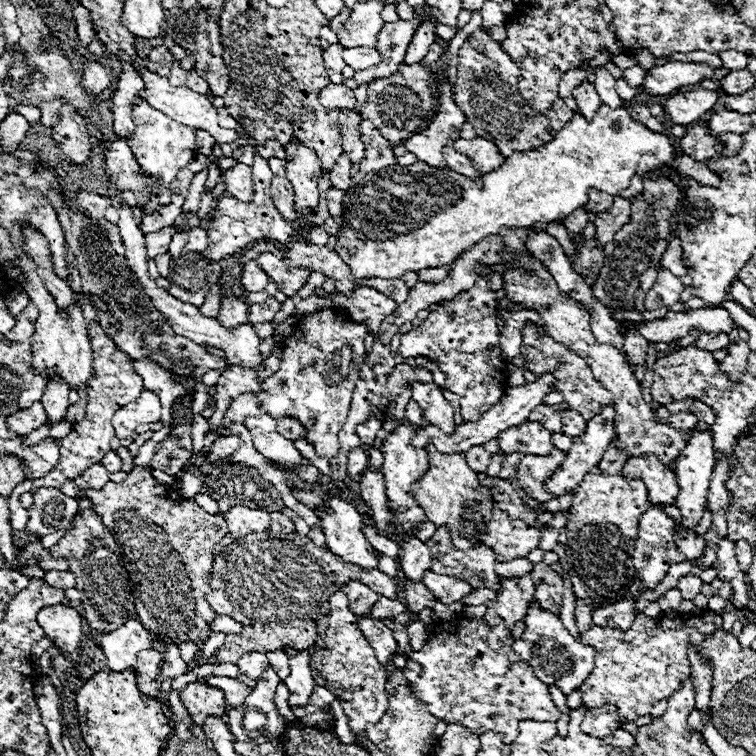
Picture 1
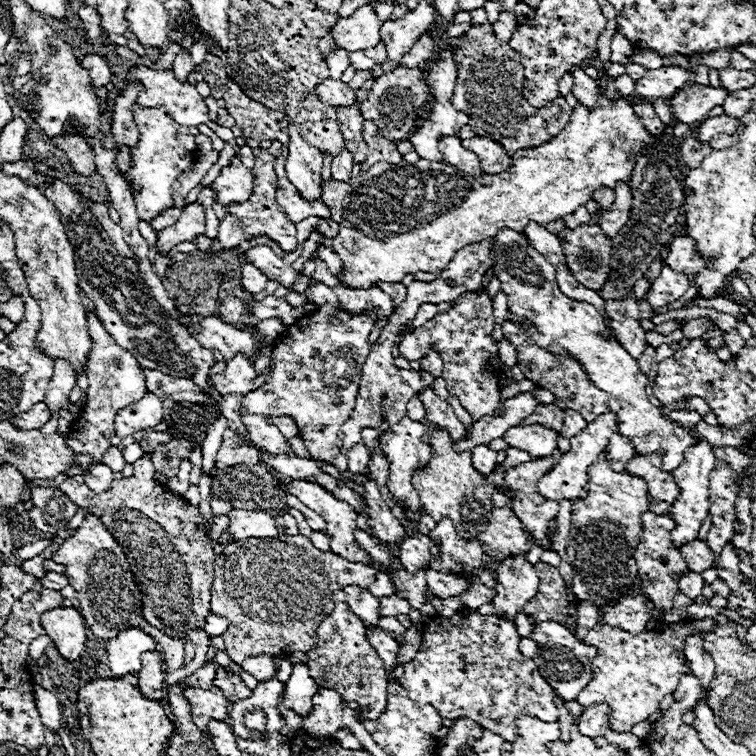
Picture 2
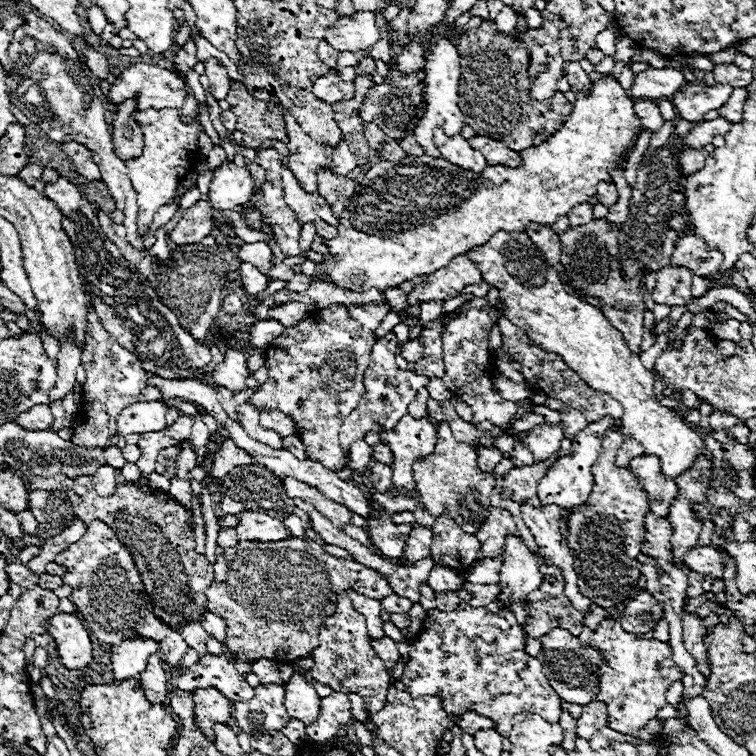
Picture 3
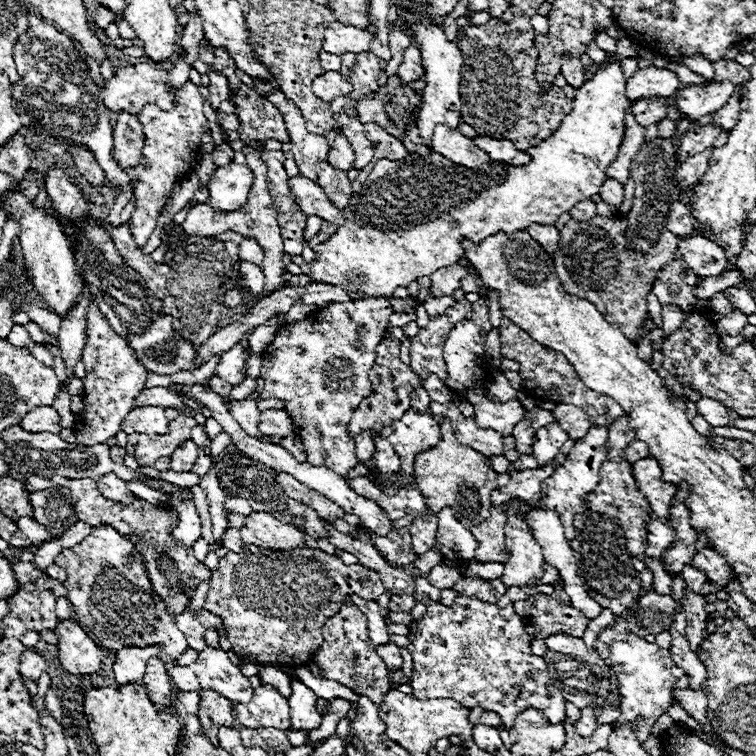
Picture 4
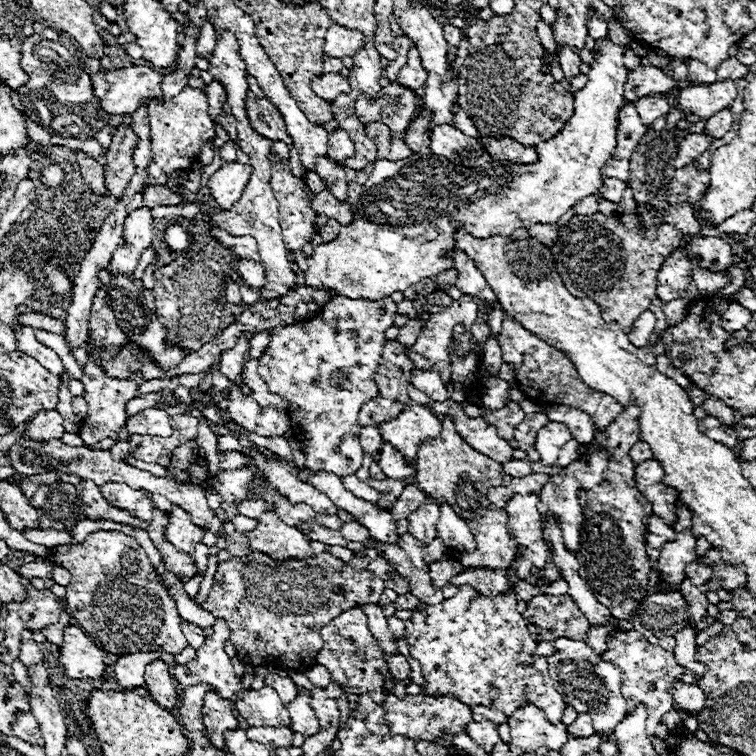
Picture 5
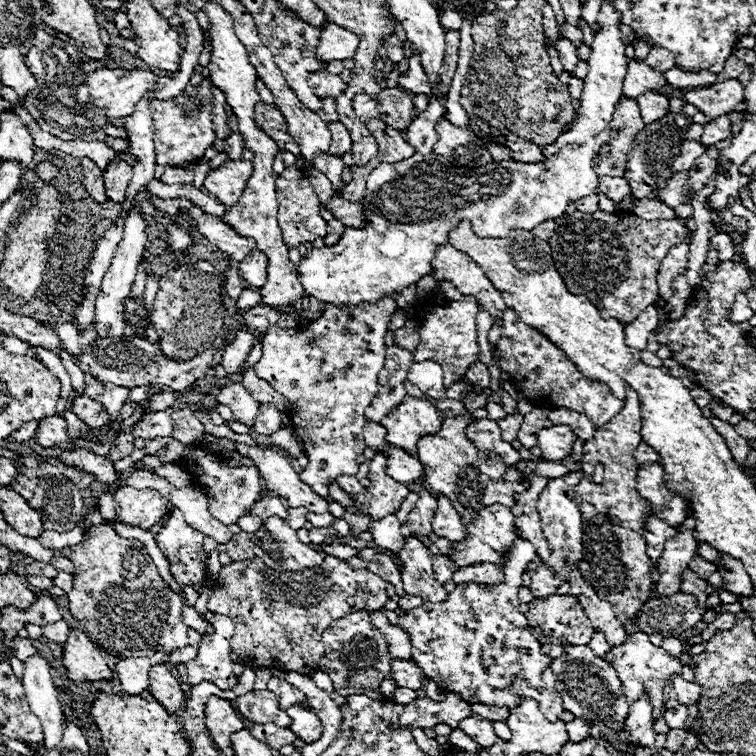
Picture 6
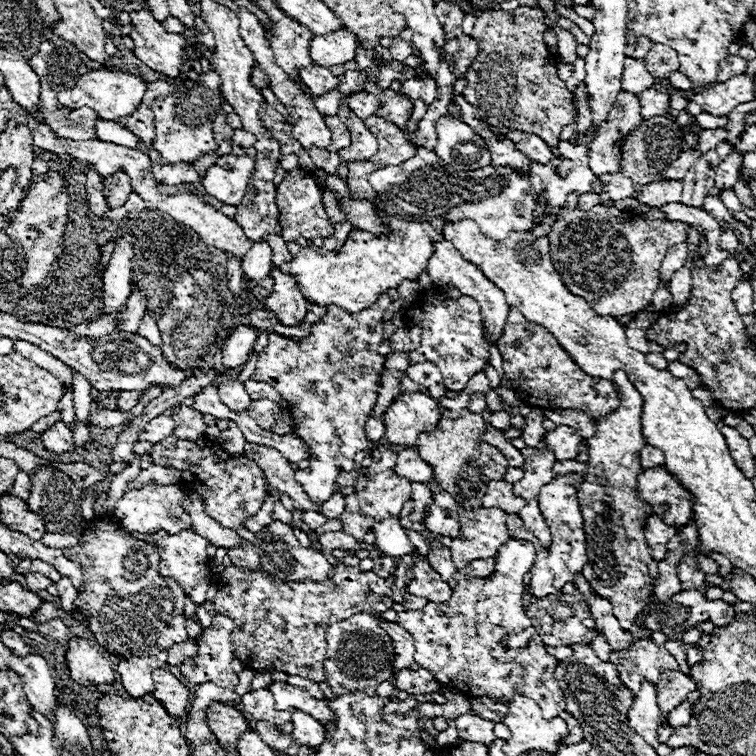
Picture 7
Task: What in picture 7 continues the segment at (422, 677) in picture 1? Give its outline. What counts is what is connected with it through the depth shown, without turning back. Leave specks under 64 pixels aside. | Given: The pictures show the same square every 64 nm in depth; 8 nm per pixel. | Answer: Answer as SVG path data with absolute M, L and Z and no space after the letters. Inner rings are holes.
M514 540L502 544L496 554L496 572L488 578L462 578L454 586L452 598L444 604L428 602L422 610L406 610L398 612L396 624L400 624L406 632L410 632L416 640L416 656L414 660L432 672L436 680L448 690L462 692L466 698L476 696L496 696L502 700L512 700L514 692L524 692L524 696L536 700L540 704L544 716L558 716L564 706L566 698L558 686L554 670L558 666L558 658L546 652L542 636L536 632L528 616L524 616L522 608L522 594L524 594L524 576L534 564L534 544L528 540Z

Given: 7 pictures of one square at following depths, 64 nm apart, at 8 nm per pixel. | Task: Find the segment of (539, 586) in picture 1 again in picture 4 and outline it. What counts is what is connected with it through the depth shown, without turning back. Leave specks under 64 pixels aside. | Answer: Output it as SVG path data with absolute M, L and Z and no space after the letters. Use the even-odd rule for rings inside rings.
M560 576L552 585L555 592L550 596L534 594L526 600L524 624L528 624L528 634L532 638L548 638L562 632L574 638L582 638L588 626L588 618L570 604Z

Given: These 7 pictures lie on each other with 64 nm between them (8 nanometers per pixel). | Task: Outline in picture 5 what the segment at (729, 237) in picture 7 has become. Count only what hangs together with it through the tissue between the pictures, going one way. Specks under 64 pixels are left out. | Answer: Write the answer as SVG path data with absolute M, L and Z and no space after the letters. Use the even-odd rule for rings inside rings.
M716 236L692 238L690 242L686 242L686 248L688 248L690 254L702 258L702 266L704 266L704 260L706 260L716 268L716 272L728 268L728 264L734 262L732 248L724 238L716 238Z

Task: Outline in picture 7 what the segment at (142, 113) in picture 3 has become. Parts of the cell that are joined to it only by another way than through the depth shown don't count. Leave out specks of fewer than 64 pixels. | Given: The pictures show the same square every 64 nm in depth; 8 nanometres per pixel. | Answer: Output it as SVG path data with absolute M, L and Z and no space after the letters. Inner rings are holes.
M214 70L202 72L198 80L184 80L170 96L156 98L152 104L154 120L156 120L156 138L154 148L162 154L162 164L178 164L196 162L202 154L216 150L216 140L212 132L212 120L222 112L222 104L226 102L220 90L220 76ZM130 236L124 238L122 244L114 250L114 256L104 272L104 310L108 314L120 312L130 294L130 256L132 248L128 248Z

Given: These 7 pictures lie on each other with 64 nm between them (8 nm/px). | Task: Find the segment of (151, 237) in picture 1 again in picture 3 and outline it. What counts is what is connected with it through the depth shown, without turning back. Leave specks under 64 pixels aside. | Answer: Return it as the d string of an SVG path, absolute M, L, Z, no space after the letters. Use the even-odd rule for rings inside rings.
M198 200L192 208L188 208L188 212L176 224L176 228L172 228L168 232L168 238L174 244L202 242L206 236L210 236L214 222L216 220L214 220L214 214L210 210L210 204L206 200Z

